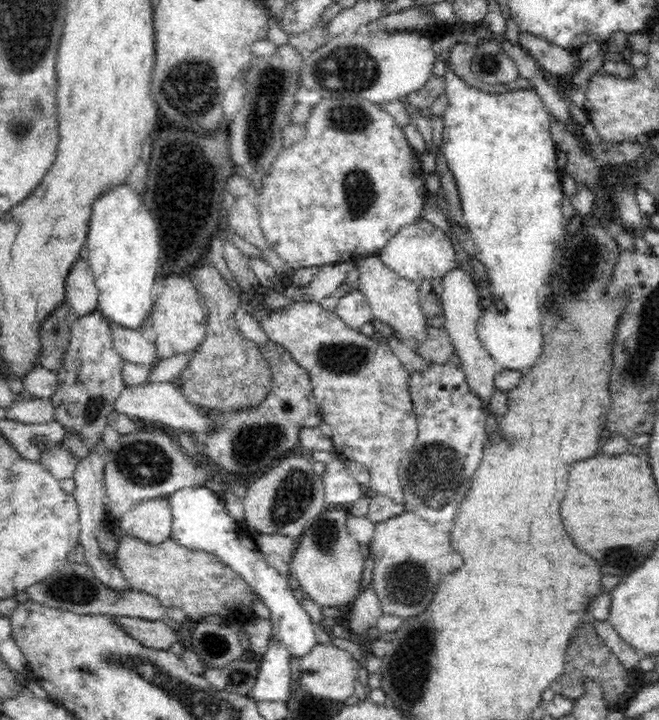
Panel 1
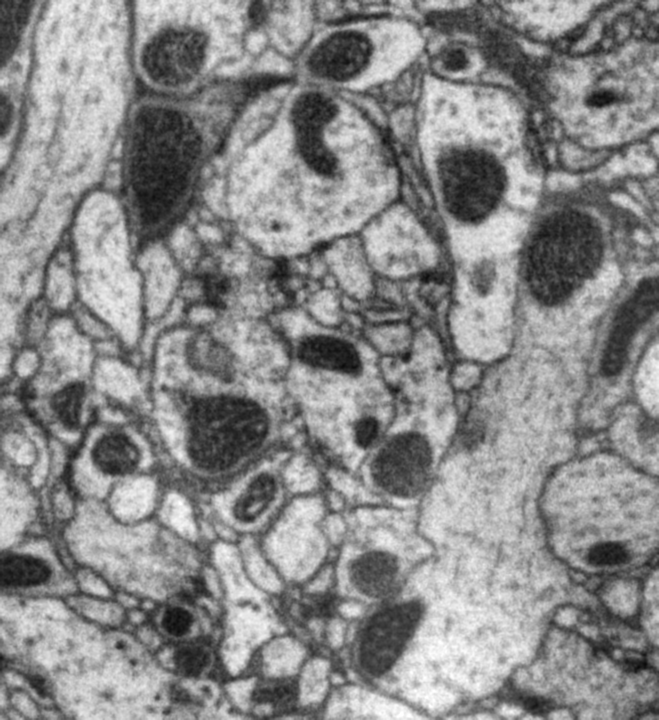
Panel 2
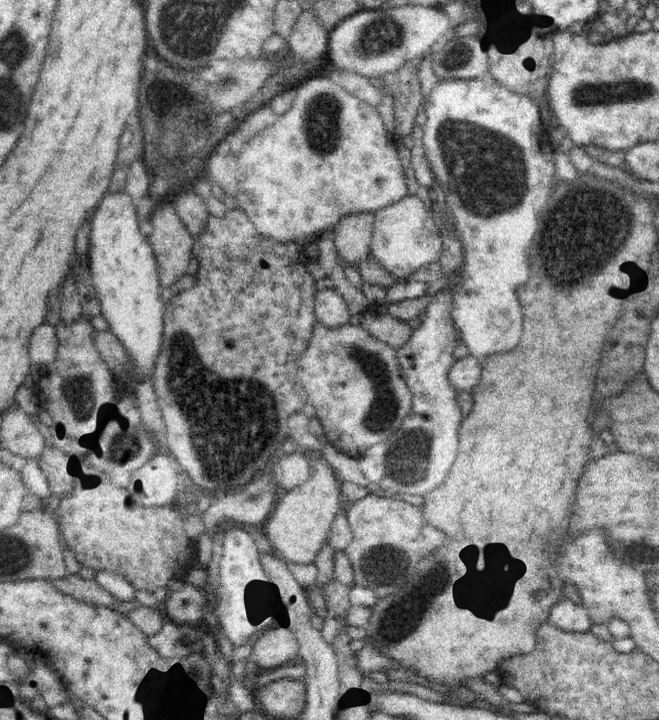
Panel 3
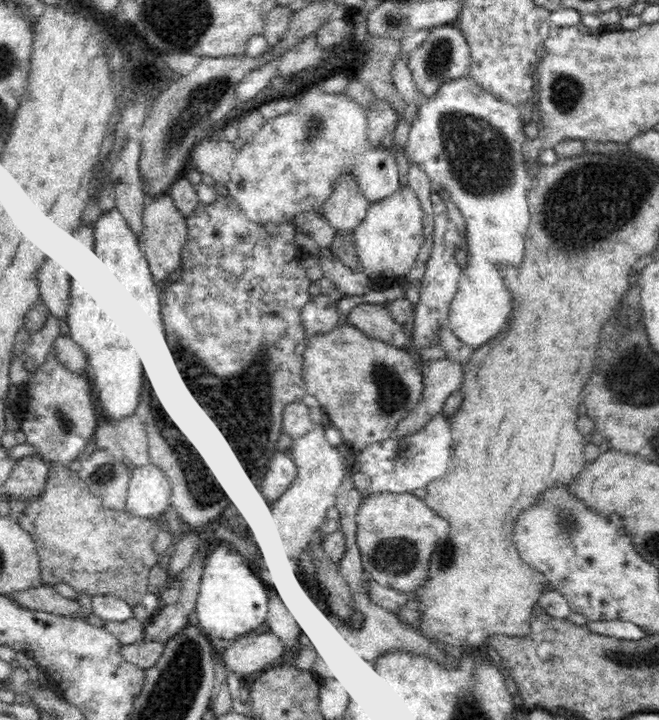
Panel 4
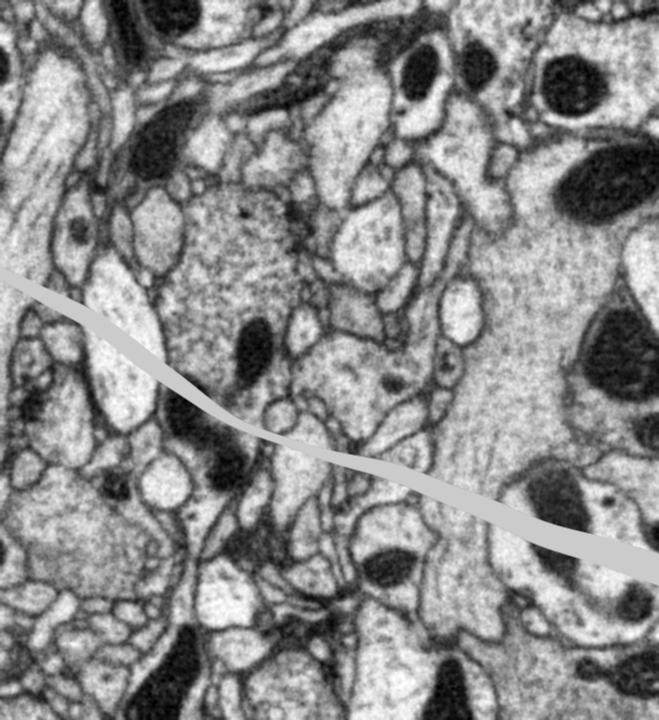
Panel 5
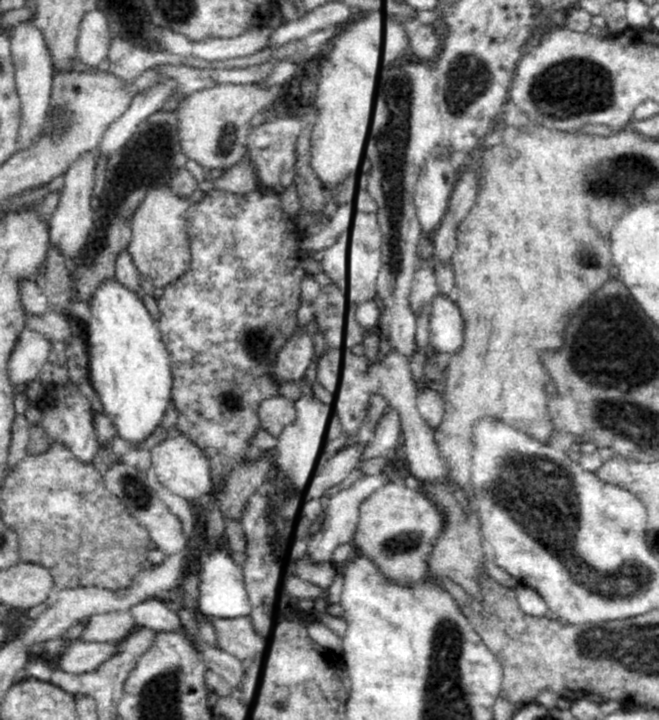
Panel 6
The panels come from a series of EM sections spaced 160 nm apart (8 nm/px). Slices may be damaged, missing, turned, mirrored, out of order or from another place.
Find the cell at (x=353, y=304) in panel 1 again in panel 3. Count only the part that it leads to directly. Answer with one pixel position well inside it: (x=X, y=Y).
(x=329, y=309)

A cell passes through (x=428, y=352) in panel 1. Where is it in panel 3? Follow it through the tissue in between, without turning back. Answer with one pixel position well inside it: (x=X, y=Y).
(x=396, y=333)

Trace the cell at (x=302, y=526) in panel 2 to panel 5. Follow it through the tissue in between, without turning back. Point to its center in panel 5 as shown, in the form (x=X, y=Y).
(x=302, y=464)

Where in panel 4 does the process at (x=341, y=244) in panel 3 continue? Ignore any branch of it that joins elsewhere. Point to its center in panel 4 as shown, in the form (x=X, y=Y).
(x=346, y=209)

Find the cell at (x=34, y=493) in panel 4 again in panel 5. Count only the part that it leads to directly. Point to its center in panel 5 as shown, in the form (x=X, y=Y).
(x=26, y=471)

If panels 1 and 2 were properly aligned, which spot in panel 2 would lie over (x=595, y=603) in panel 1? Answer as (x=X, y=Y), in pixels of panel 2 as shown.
(x=563, y=603)

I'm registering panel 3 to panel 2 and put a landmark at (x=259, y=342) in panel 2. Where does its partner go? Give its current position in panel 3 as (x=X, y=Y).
(x=271, y=335)

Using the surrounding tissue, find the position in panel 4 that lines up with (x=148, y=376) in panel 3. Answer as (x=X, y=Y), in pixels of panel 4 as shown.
(x=126, y=395)

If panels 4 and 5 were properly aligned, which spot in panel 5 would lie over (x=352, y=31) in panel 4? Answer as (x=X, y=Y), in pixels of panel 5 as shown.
(x=342, y=33)

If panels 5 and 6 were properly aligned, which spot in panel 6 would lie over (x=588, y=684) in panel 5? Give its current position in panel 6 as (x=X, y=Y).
(x=593, y=665)

